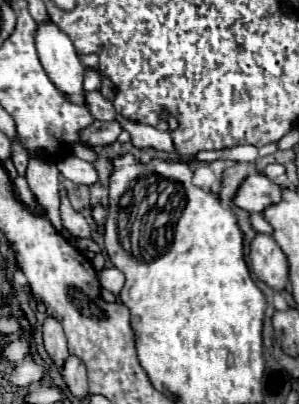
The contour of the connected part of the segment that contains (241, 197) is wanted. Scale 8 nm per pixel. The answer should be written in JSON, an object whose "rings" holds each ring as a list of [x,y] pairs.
{"rings":[[[265,174],[249,176],[235,196],[235,206],[247,212],[263,212],[265,208],[277,204],[283,196],[283,188],[269,180]]]}

